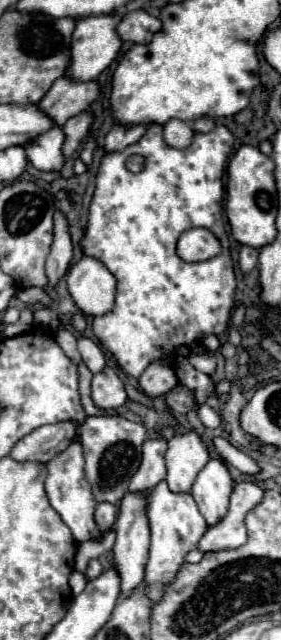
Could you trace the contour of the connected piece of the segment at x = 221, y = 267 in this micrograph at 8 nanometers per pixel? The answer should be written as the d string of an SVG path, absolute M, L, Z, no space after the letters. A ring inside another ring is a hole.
M149 125L145 135L135 145L129 145L119 153L103 155L101 167L97 171L95 195L91 201L89 221L81 239L81 247L85 255L103 261L117 279L115 307L111 309L111 313L93 319L93 335L117 359L119 367L131 377L139 377L143 369L147 369L147 365L153 361L175 369L175 351L183 345L189 347L191 353L205 355L207 347L203 345L203 337L209 333L223 335L229 325L231 311L235 307L237 279L229 255L229 239L223 223L221 203L223 171L233 143L235 137L231 129L225 125L217 125L209 133L195 133L193 143L187 149L173 149L163 141L163 129L159 125ZM133 153L145 157L145 169L141 173L131 173L125 167L125 159ZM193 227L213 229L213 233L223 245L223 251L207 261L183 261L177 255L177 241L183 231L189 231Z

